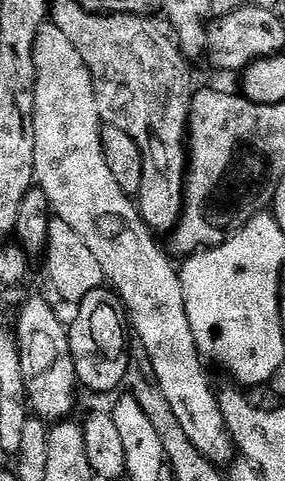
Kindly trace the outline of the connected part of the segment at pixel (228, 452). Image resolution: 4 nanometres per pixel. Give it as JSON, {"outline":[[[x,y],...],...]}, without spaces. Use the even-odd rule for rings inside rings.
{"outline":[[[50,22],[44,24],[35,39],[33,138],[35,184],[45,190],[51,212],[73,226],[81,234],[81,242],[101,262],[106,283],[123,301],[130,327],[133,332],[135,327],[139,335],[137,342],[145,346],[151,375],[161,386],[161,394],[165,394],[189,442],[211,464],[230,465],[237,449],[221,414],[216,389],[211,389],[211,380],[203,369],[205,364],[189,326],[189,314],[185,314],[179,268],[171,265],[170,258],[155,241],[156,233],[141,218],[136,201],[113,179],[101,146],[93,78],[81,54],[77,54],[77,46]]]}

